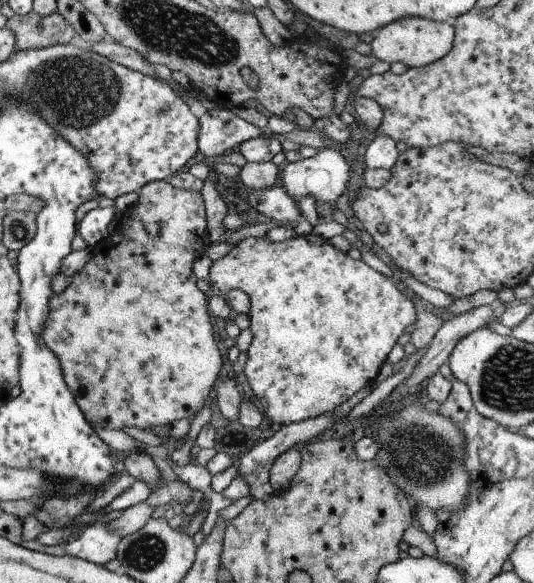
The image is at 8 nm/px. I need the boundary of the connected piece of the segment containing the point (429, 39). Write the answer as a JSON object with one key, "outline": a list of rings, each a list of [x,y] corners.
{"outline":[[[400,18],[383,28],[374,31],[375,36],[369,43],[371,55],[377,60],[395,64],[399,62],[406,66],[422,67],[443,58],[453,46],[453,26],[451,23],[431,21],[424,18]]]}

